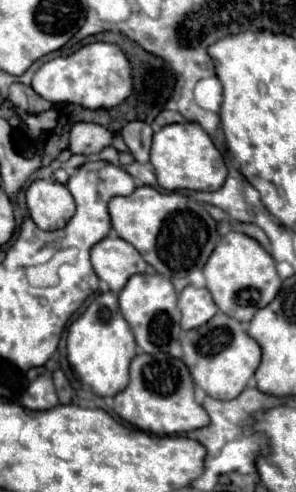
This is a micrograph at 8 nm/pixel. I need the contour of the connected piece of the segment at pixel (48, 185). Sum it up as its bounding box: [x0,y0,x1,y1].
[26,180,74,230]

